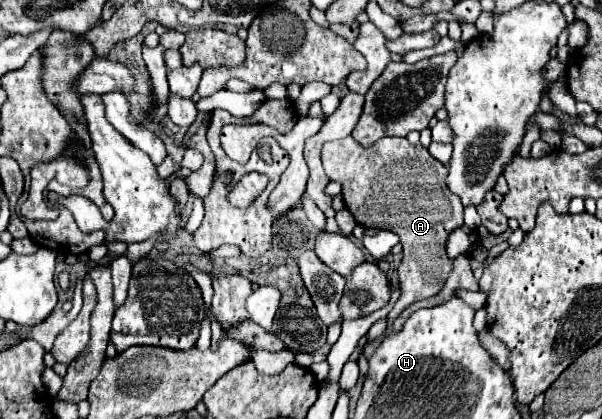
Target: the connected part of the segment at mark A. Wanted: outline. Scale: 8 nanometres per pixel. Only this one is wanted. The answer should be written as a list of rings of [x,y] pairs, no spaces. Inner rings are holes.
[[[353,137],[329,141],[321,149],[321,161],[323,161],[323,169],[325,169],[327,177],[331,181],[339,181],[343,185],[345,207],[353,213],[353,217],[357,219],[359,225],[387,229],[387,231],[397,233],[401,239],[403,257],[397,269],[401,295],[399,295],[399,301],[395,303],[395,307],[391,309],[391,313],[387,315],[385,335],[389,335],[389,333],[393,333],[393,329],[391,329],[393,321],[401,315],[403,309],[407,309],[415,301],[437,295],[441,291],[441,287],[445,285],[445,281],[451,273],[451,265],[453,265],[453,261],[445,253],[445,241],[453,229],[463,225],[461,201],[457,201],[457,197],[445,185],[447,167],[443,163],[439,163],[437,159],[433,159],[421,143],[411,145],[407,139],[401,139],[401,137],[379,139],[373,147],[367,147],[367,149],[363,149]]]

